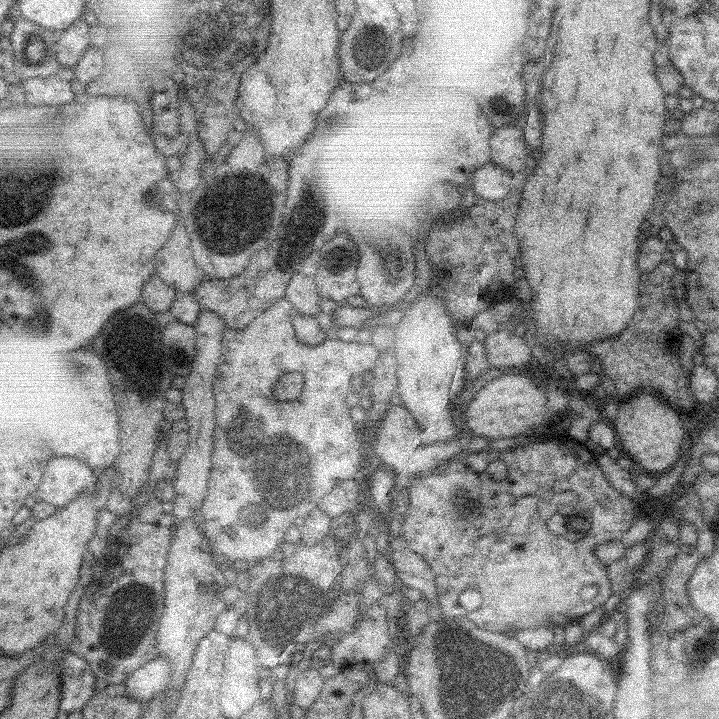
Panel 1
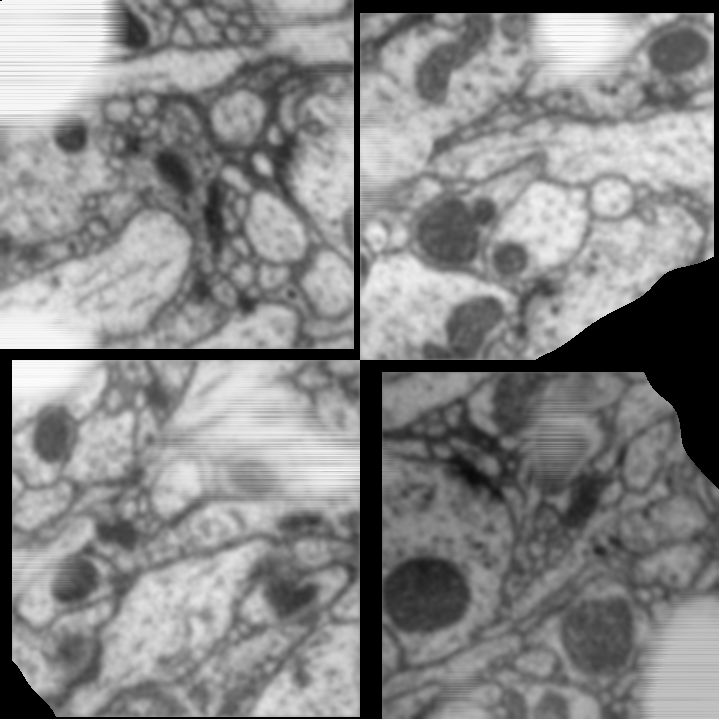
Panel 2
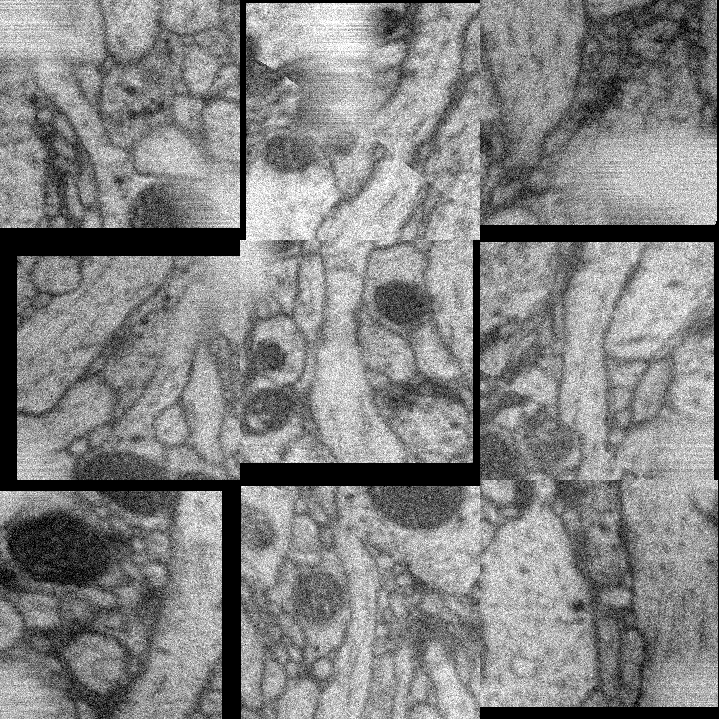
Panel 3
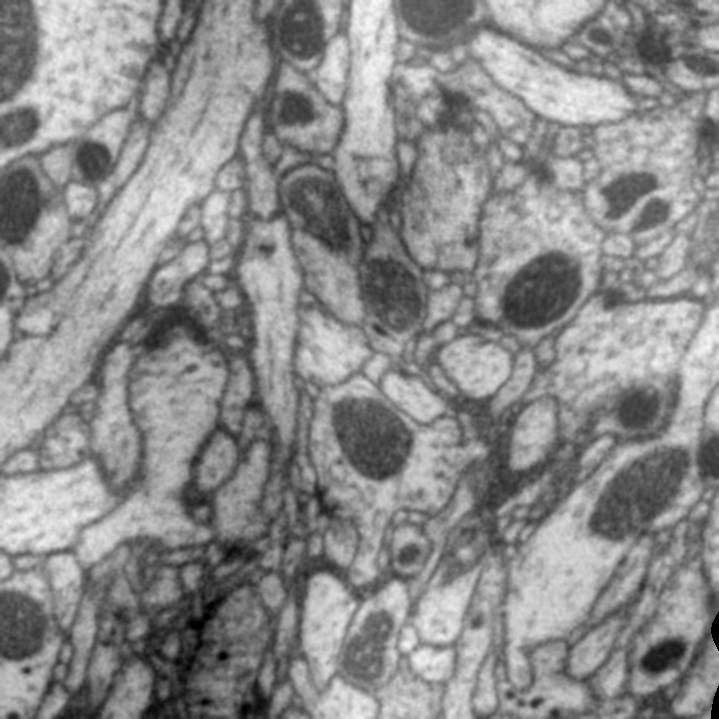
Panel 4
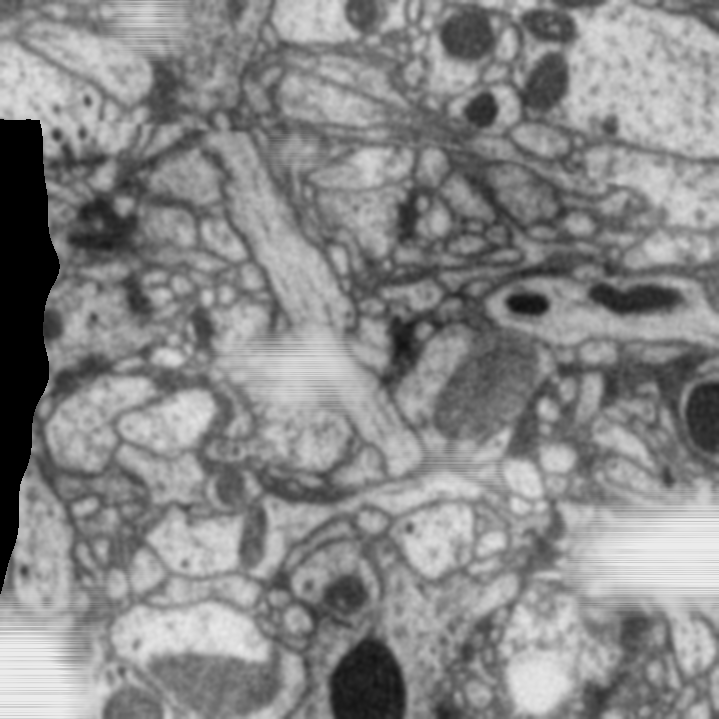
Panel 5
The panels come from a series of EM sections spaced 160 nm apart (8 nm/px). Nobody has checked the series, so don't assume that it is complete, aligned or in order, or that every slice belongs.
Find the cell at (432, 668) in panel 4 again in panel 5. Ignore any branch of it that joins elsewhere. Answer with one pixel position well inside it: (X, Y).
(146, 575)

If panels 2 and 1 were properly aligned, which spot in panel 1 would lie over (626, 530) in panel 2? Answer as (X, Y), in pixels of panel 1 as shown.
(360, 669)

